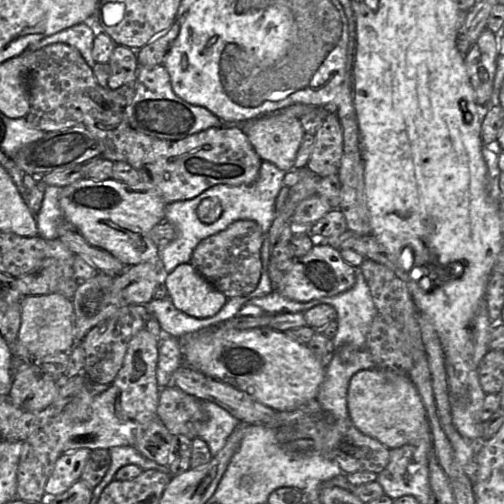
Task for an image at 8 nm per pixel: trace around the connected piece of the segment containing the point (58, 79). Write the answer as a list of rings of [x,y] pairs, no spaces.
[[[55,43],[22,55],[26,67],[26,83],[30,98],[26,120],[35,128],[53,132],[72,127],[86,128],[103,146],[102,156],[112,162],[126,162],[139,171],[143,182],[152,184],[166,204],[193,199],[207,189],[227,184],[248,186],[259,176],[262,159],[254,150],[247,135],[240,127],[211,127],[180,140],[162,140],[132,129],[126,119],[124,108],[113,102],[94,76],[93,69],[74,47]]]

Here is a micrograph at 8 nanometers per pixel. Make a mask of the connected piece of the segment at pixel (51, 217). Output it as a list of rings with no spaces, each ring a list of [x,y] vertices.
[[[53,185],[45,188],[41,209],[36,216],[38,236],[46,240],[58,238],[60,227],[64,223],[64,215],[59,202],[62,188]]]

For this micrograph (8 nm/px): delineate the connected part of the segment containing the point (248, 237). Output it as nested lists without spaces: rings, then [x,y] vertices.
[[[238,220],[227,229],[203,239],[192,253],[190,264],[227,298],[246,296],[258,286],[262,273],[264,233],[253,220]]]

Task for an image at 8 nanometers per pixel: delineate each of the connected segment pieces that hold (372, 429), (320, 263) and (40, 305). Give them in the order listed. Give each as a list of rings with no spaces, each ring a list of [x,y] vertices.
[[[371,368],[355,373],[347,392],[348,416],[362,433],[375,438],[390,450],[403,445],[414,445],[432,451],[430,426],[422,399],[416,386],[405,373]]]
[[[316,243],[305,256],[295,258],[283,279],[281,294],[297,302],[309,302],[347,291],[355,281],[356,268],[342,258],[340,250],[324,243]]]
[[[62,294],[25,297],[21,303],[21,317],[17,340],[26,347],[32,358],[40,359],[59,352],[69,353],[75,346],[73,303]]]

